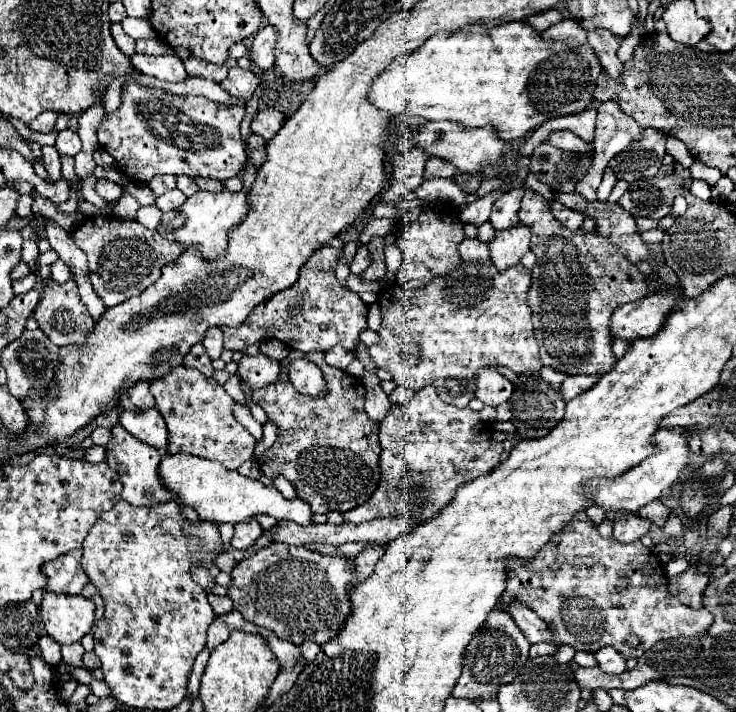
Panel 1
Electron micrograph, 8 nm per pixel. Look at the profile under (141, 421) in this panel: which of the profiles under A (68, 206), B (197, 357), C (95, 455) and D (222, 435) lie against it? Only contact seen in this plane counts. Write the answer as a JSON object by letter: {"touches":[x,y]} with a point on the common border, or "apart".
{"A":"apart","B":"apart","C":"apart","D":{"touches":[165,424]}}

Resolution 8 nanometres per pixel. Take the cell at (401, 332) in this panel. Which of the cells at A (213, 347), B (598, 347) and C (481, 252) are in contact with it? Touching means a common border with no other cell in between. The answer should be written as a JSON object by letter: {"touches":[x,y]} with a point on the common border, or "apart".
{"A":"apart","B":{"touches":[531,321]},"C":{"touches":[476,261]}}

